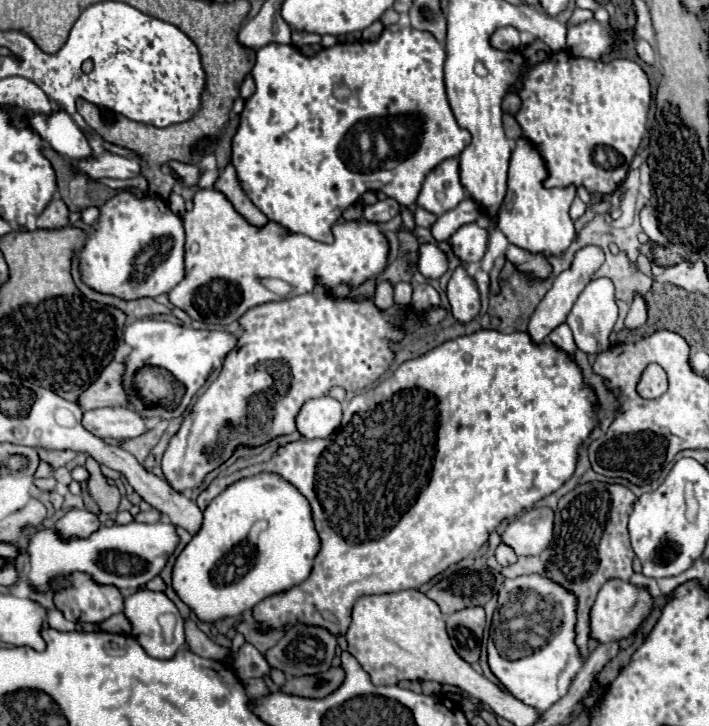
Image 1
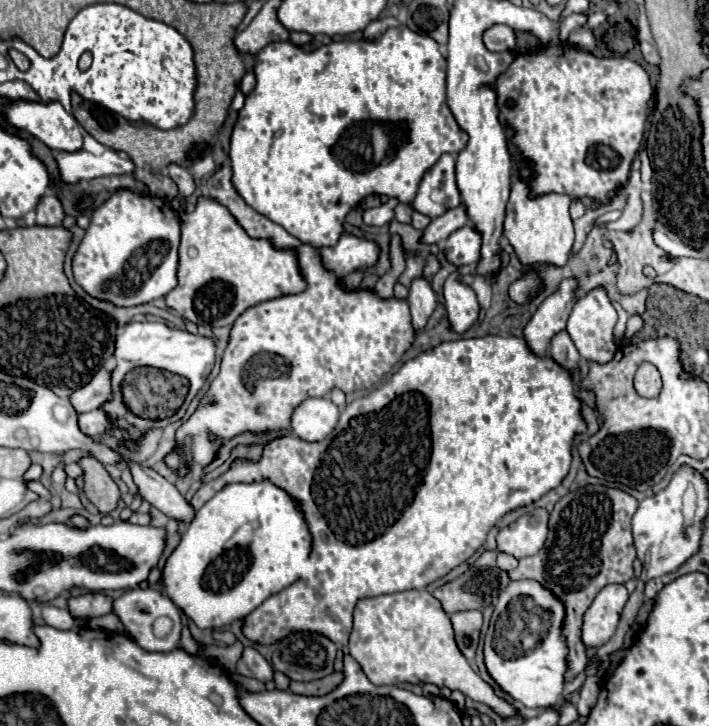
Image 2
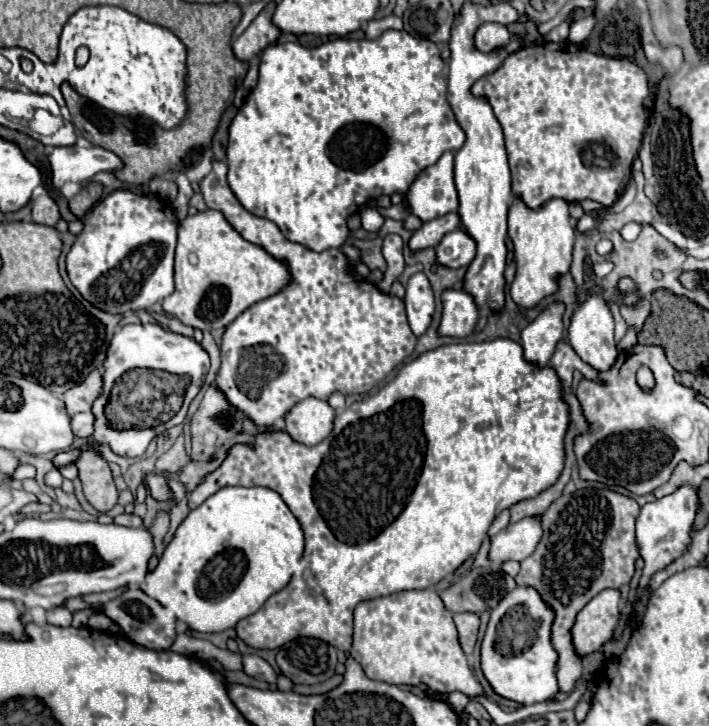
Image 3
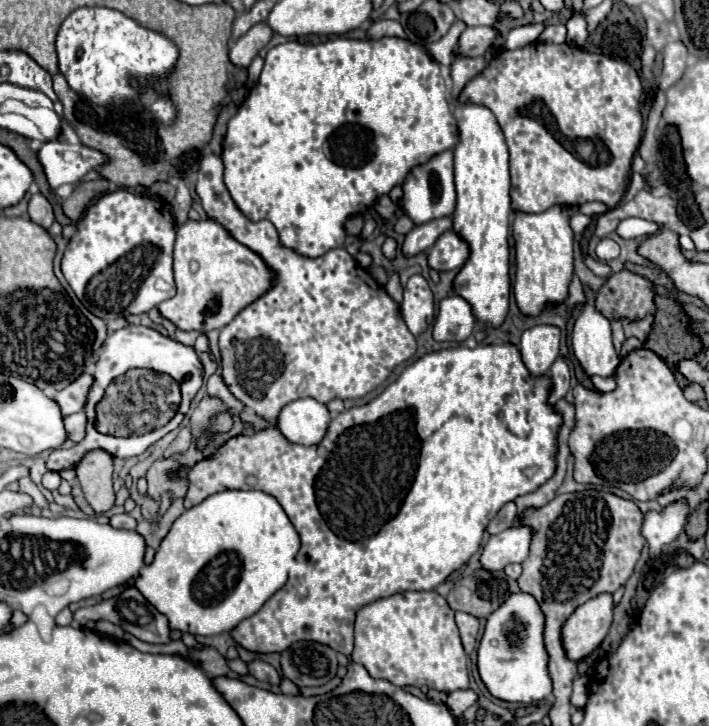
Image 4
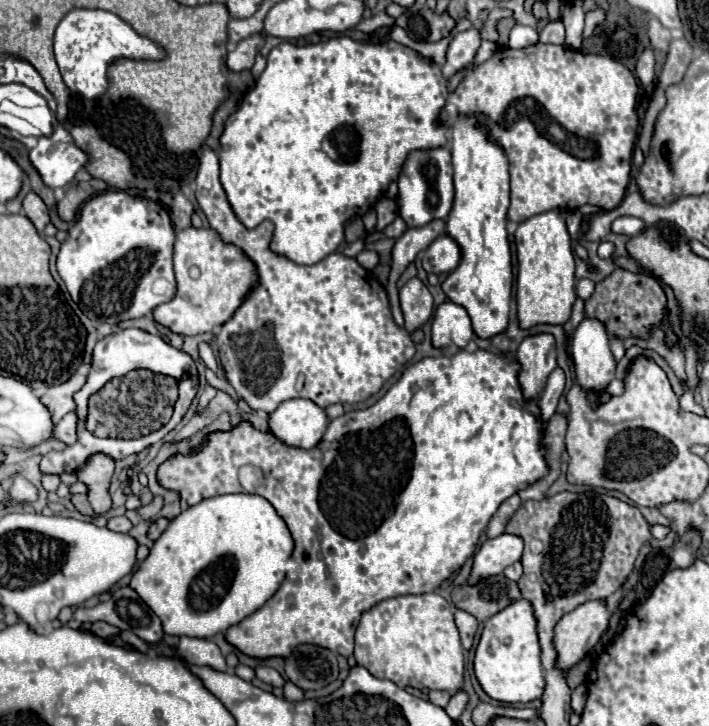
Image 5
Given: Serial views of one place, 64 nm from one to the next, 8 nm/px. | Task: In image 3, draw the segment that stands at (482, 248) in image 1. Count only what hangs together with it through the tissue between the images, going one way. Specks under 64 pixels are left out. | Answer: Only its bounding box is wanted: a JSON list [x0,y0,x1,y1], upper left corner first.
[434,228,476,268]

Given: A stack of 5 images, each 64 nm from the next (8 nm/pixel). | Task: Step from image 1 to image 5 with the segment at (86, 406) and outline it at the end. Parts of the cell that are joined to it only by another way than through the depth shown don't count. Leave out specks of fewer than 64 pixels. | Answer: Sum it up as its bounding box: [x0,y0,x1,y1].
[40,372,86,424]

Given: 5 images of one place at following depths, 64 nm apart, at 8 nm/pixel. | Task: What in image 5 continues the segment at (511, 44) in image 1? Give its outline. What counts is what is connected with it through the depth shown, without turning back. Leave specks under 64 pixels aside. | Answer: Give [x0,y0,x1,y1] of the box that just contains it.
[440,28,480,78]

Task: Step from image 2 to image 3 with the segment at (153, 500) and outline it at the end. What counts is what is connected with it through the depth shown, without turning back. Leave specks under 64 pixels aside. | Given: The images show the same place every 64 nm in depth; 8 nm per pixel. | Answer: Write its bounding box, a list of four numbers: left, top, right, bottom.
[144,474,170,502]

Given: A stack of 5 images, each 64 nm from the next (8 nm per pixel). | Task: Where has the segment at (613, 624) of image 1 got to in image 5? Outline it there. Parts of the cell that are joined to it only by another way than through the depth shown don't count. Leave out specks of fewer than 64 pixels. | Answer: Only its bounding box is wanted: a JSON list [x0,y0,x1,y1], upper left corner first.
[554,600,610,672]

